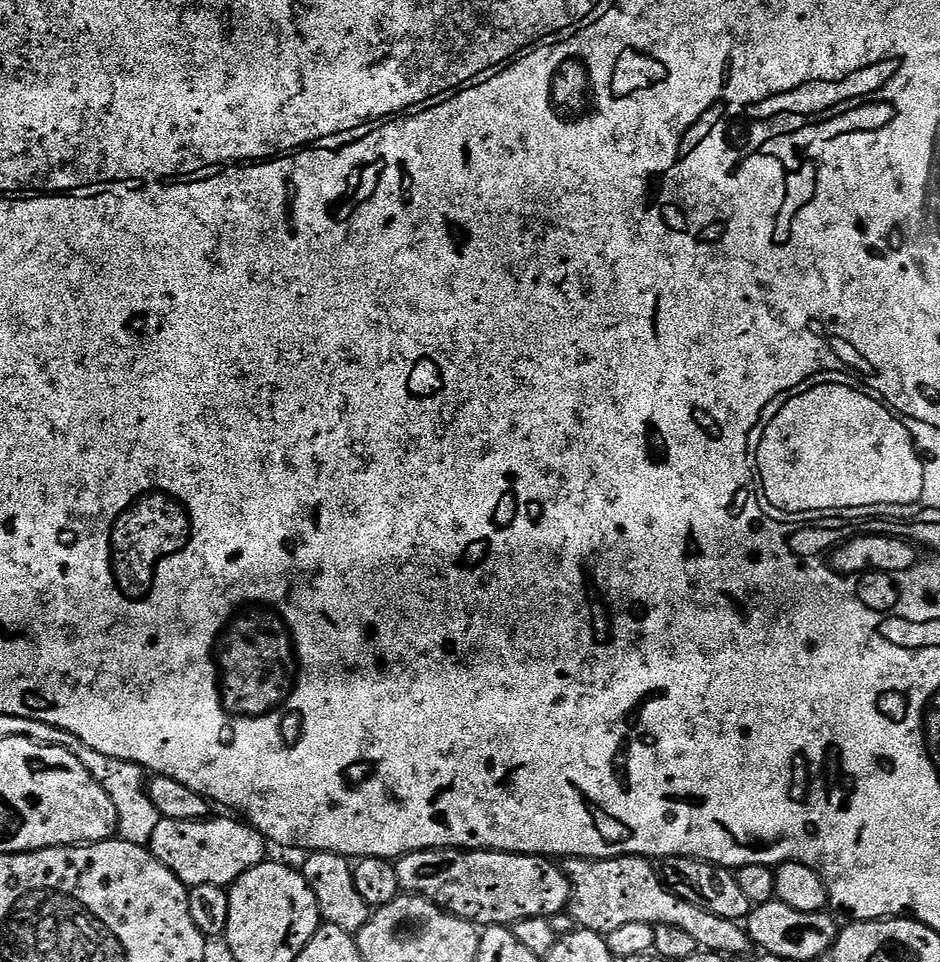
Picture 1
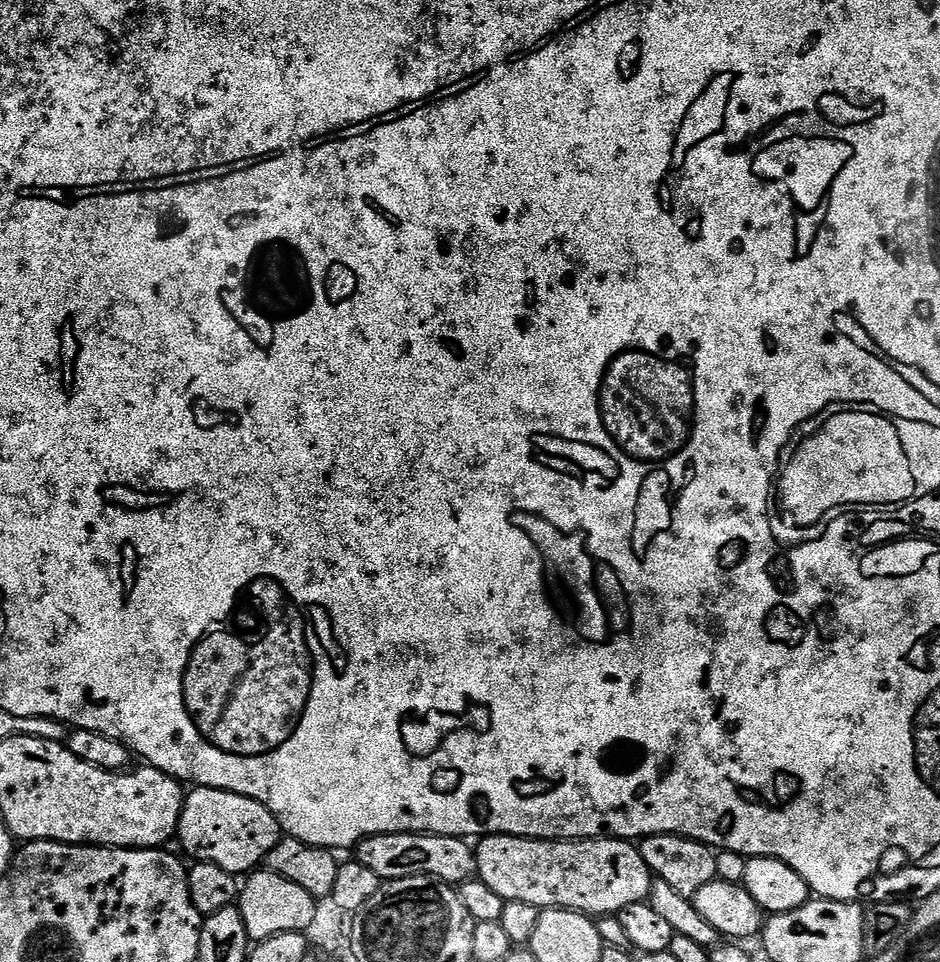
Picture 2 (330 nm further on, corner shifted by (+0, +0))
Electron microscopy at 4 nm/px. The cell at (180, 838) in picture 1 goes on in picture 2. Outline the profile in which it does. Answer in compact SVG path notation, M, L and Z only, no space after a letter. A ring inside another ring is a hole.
M193 787L185 795L184 809L180 815L178 841L201 864L222 866L233 874L251 873L265 863L282 833L274 814L264 804L242 794L221 788Z

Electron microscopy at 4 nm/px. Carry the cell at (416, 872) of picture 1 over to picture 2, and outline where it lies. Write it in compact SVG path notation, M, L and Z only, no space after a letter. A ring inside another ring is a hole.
M387 832L381 836L367 836L356 845L354 859L374 870L384 882L411 876L432 876L435 880L459 886L476 876L473 845L459 836L433 836L430 832Z

